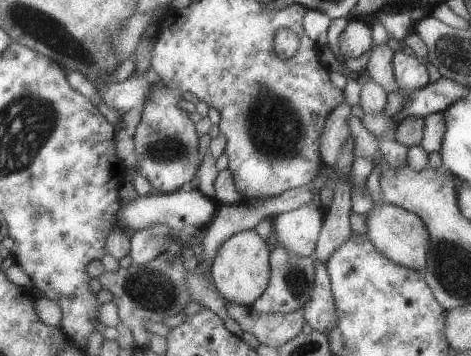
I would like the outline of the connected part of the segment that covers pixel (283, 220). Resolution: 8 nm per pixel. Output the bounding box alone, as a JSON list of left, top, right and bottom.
[274,203,325,257]

